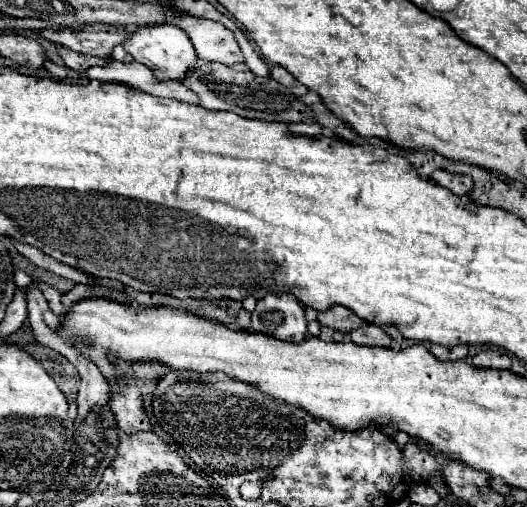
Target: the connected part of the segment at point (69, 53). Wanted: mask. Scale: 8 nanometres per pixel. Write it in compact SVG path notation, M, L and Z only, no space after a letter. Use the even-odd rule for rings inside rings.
M56 45L56 47L60 51L60 57L64 59L64 63L70 65L70 69L74 69L74 71L86 71L92 65L102 65L104 63L104 59L98 59L98 57L92 57L92 55L84 55L84 53L74 53L72 49L68 49L64 45Z

